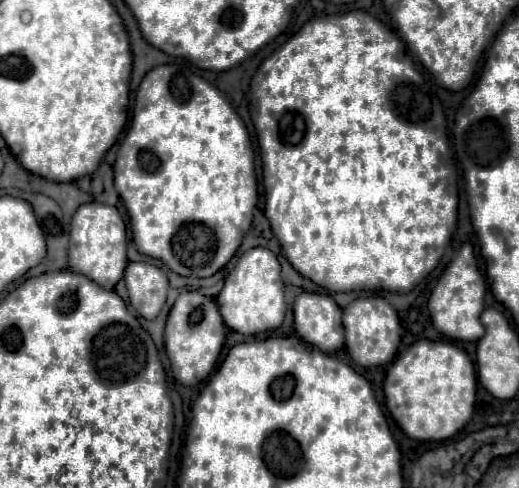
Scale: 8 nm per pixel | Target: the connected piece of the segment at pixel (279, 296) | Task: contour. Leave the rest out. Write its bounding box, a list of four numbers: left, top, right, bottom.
[215,248,287,336]

